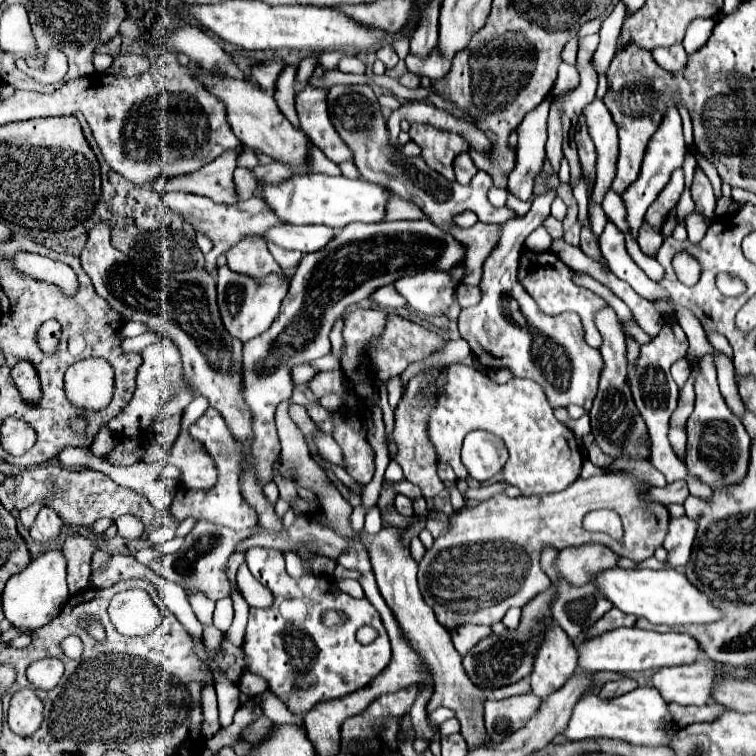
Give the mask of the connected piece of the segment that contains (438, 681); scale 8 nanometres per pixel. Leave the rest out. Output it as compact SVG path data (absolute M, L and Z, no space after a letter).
M382 529L374 537L364 535L364 533L360 533L360 535L362 535L362 541L370 553L370 561L372 561L372 569L376 575L380 595L384 597L386 605L392 609L404 639L420 655L420 661L428 667L428 671L434 677L434 695L428 703L428 709L432 711L436 707L448 707L456 713L456 719L460 721L460 735L466 739L468 751L472 751L478 745L488 745L488 735L484 729L484 713L482 713L486 693L482 689L478 689L468 679L468 675L462 667L462 657L452 647L450 635L436 621L432 607L426 605L420 589L418 589L418 581L416 581L418 563L410 557L410 551L402 547L400 533L396 529Z

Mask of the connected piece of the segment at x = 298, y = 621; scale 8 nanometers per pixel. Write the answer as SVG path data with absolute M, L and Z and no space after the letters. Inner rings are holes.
M252 547L246 551L246 563L250 573L274 593L274 605L270 609L250 607L242 643L248 671L264 677L270 691L300 719L318 701L344 697L366 687L390 663L392 649L388 633L382 625L380 613L366 597L354 599L342 593L338 585L326 577L290 577L284 569L284 553L278 549ZM326 609L344 611L348 621L340 627L324 627L320 615ZM362 625L370 625L378 631L378 637L370 645L356 641L356 631Z

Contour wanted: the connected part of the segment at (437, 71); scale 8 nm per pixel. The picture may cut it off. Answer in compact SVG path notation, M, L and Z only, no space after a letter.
M436 49L428 59L418 59L414 55L408 55L406 65L408 65L408 71L416 75L426 75L430 81L440 81L450 73L450 63L446 59L440 59Z

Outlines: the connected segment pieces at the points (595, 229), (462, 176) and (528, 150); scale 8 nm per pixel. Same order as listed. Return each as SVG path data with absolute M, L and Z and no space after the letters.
M590 203L590 205L588 205L588 213L590 213L592 233L594 233L596 237L600 237L600 235L602 235L602 229L604 229L604 225L606 225L606 215L604 215L602 207L596 205L596 203Z
M460 153L456 159L454 159L454 171L456 171L456 181L460 185L468 185L472 181L472 177L476 175L476 165L470 157L470 153Z
M544 101L524 117L518 127L518 145L516 145L516 165L508 175L508 191L518 199L530 199L534 181L542 171L548 137L548 109L550 101Z

